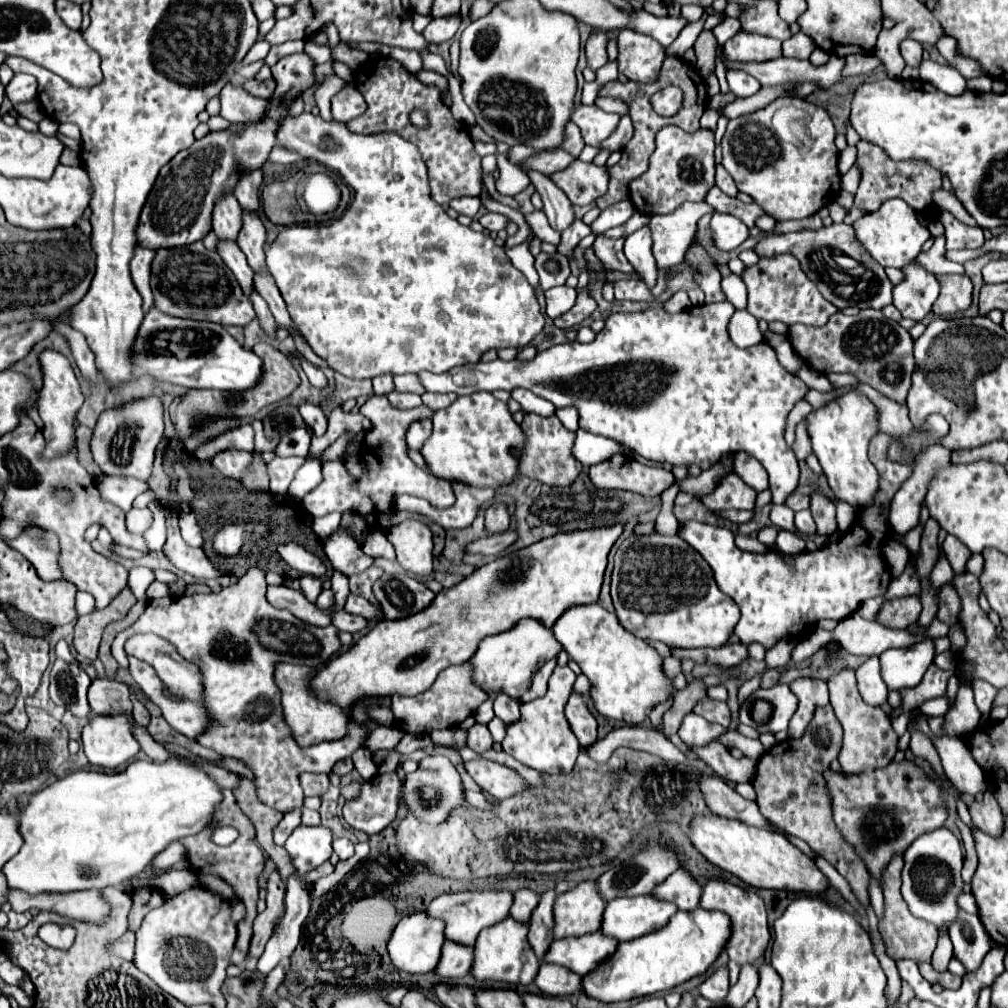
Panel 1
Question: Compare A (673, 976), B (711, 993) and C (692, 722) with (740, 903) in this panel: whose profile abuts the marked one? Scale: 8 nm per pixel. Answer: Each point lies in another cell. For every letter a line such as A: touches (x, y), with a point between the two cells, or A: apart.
A: touches (727, 917)
B: touches (728, 976)
C: apart

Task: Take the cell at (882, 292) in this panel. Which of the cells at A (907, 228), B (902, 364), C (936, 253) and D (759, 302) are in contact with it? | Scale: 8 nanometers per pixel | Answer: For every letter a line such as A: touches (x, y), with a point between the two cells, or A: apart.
A: touches (865, 249)
B: touches (872, 308)
C: apart
D: touches (806, 274)

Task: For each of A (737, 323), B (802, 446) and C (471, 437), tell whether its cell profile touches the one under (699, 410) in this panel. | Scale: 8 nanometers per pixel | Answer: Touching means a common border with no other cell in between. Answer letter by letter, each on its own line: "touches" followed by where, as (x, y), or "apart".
A: touches (730, 337)
B: touches (794, 453)
C: touches (475, 392)

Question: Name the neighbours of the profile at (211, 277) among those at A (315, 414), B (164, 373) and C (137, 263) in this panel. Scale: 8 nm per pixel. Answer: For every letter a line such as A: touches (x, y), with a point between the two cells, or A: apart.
A: apart
B: touches (188, 318)
C: touches (149, 279)

